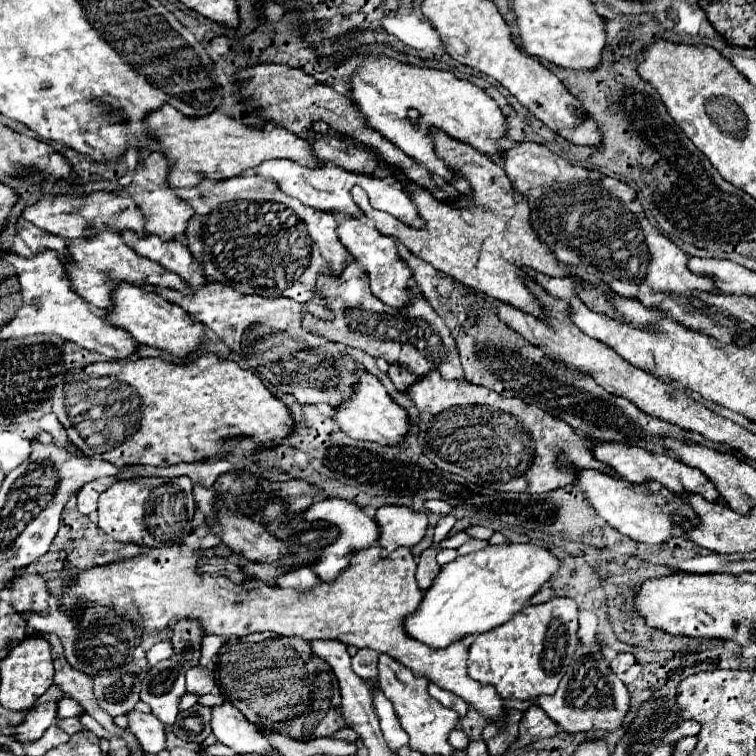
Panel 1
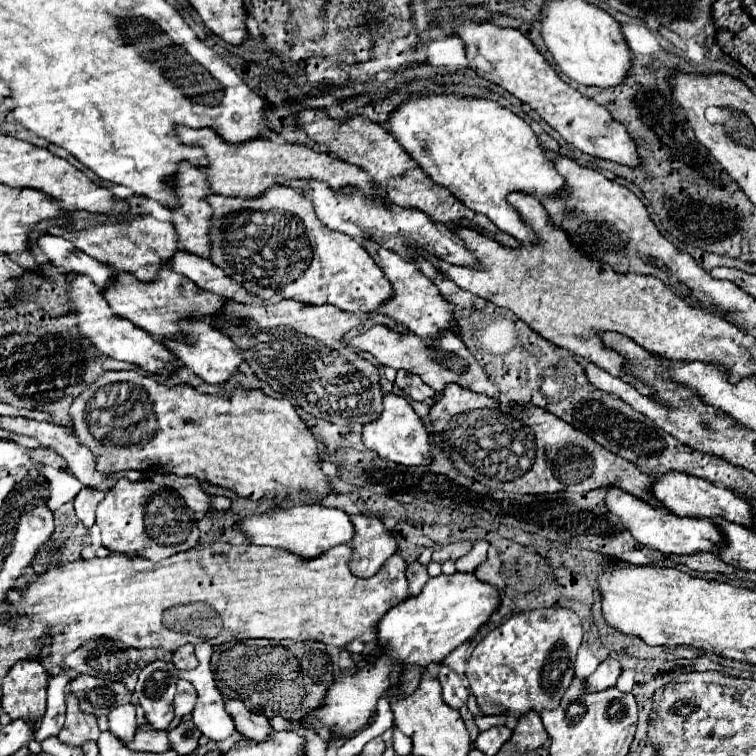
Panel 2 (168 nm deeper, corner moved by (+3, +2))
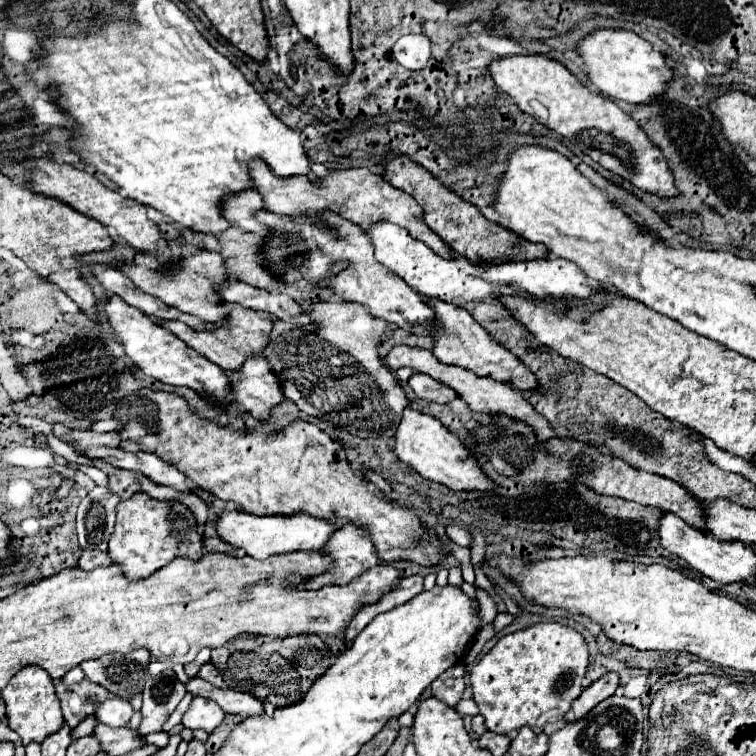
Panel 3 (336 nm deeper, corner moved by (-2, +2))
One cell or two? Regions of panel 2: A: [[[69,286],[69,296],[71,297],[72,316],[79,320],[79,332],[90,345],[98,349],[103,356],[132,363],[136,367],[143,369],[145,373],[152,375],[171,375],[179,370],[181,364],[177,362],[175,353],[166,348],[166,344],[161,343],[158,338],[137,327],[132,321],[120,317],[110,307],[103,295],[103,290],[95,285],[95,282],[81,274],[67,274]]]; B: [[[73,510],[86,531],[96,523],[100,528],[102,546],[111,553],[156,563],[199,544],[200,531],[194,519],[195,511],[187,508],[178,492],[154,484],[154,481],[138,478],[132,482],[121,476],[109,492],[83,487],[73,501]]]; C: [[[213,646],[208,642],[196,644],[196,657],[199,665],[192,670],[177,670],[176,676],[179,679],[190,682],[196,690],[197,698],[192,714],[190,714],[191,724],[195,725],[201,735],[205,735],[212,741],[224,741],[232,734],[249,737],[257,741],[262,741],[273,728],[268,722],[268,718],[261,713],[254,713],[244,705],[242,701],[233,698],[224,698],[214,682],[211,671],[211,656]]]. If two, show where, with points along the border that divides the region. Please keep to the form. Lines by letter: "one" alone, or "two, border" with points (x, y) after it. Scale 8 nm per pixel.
A: one
B: two, border (106, 492), (97, 504), (94, 514), (95, 522)
C: two, border (225, 698), (223, 703), (224, 710), (233, 722), (236, 734)

